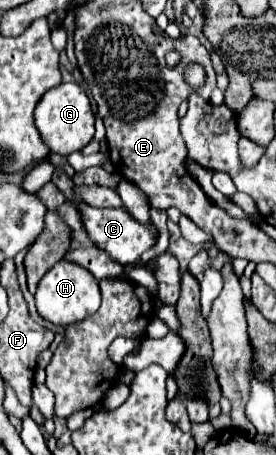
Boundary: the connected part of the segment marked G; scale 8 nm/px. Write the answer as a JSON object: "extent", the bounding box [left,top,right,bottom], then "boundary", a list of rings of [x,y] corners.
{"extent":[34,82,94,156],"boundary":[[[62,82],[56,88],[48,90],[36,106],[34,112],[36,128],[42,134],[42,140],[48,144],[50,152],[68,156],[82,150],[94,136],[94,114],[86,92],[76,82]]]}

